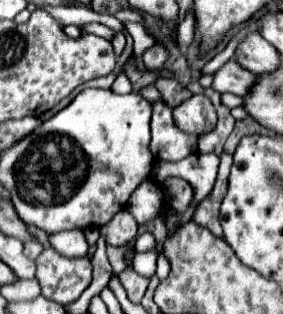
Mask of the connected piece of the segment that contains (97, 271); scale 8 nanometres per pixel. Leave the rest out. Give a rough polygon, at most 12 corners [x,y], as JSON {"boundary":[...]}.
{"boundary":[[100,237],[96,253],[90,257],[94,279],[84,291],[98,295],[108,285],[112,271],[106,257],[106,241]]}

